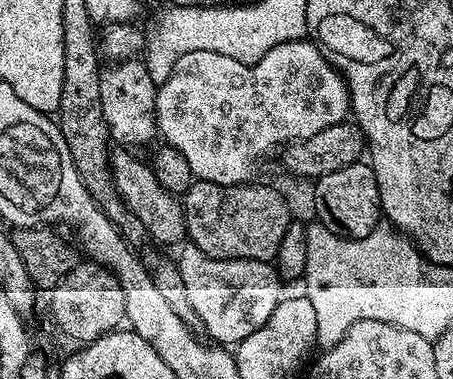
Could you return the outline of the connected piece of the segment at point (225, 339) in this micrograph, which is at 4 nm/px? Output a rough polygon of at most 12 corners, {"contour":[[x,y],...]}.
{"contour":[[180,248],[187,305],[236,345],[283,298],[276,266]]}

